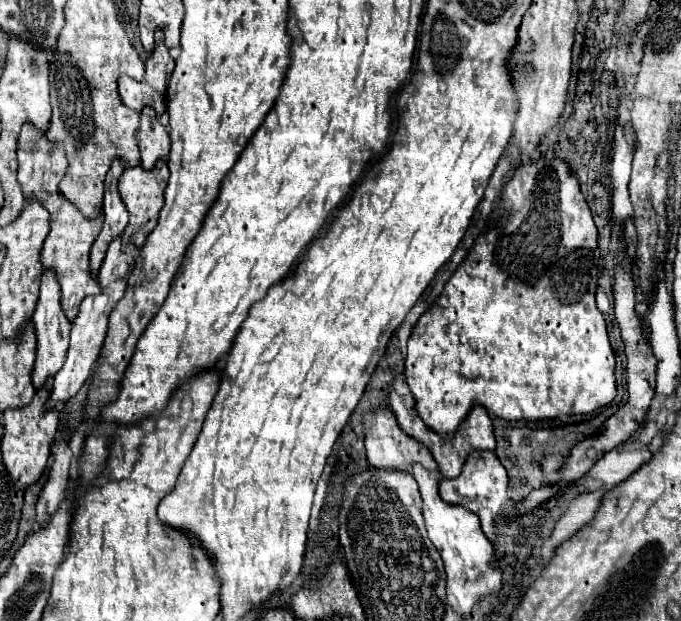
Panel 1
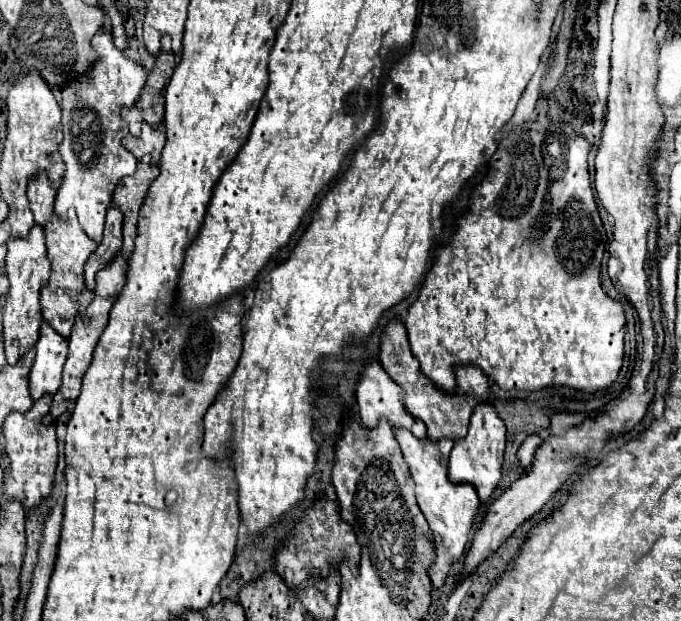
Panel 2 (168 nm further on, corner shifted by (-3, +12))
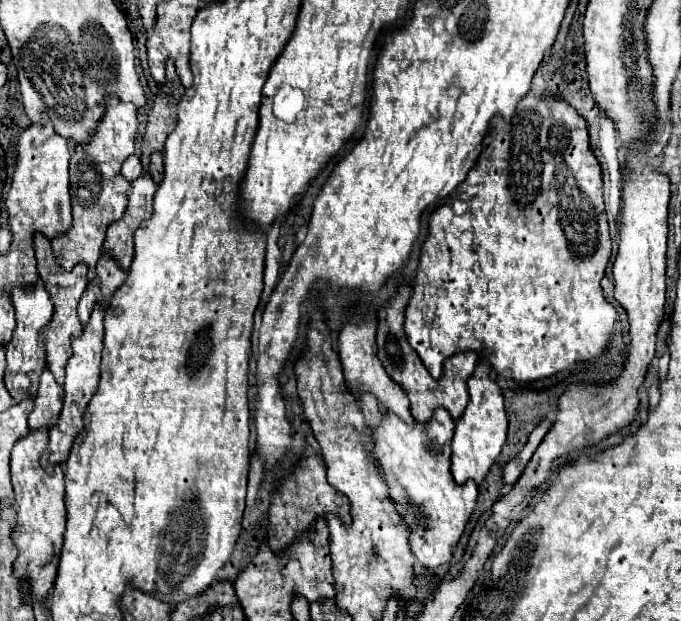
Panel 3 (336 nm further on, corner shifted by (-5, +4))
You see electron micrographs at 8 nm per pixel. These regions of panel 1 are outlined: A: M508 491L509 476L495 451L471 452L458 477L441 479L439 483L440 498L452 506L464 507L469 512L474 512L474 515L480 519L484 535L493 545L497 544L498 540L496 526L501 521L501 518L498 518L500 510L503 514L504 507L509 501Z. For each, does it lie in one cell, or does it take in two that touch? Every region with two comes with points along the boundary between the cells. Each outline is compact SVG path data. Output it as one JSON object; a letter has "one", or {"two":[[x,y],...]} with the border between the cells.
{"A":"one"}

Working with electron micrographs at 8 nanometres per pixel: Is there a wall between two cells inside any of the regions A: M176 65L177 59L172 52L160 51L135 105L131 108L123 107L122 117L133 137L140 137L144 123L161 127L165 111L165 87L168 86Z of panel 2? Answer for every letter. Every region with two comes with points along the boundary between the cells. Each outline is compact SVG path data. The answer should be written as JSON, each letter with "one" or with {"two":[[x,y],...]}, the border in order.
{"A":"one"}

